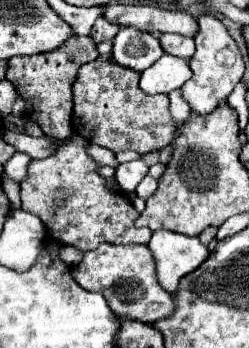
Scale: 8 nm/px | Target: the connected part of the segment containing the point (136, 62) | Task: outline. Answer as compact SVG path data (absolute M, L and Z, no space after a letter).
M122 27L114 37L112 55L116 63L142 73L164 55L164 49L148 31L144 33L134 27Z

